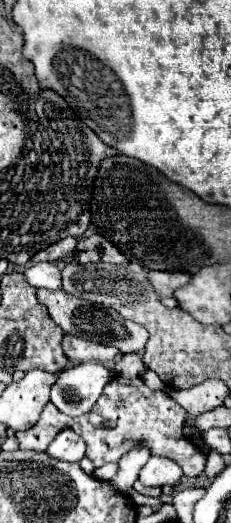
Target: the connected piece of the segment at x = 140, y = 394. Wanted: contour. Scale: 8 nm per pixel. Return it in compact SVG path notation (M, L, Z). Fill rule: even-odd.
M116 377L104 387L100 399L96 401L96 405L90 413L80 415L80 417L68 417L68 415L62 415L58 409L54 409L52 403L48 403L40 415L40 421L32 429L16 433L16 437L20 441L20 449L24 449L24 451L28 451L28 449L46 451L46 445L50 443L50 439L54 439L54 435L52 437L46 435L48 433L46 429L60 431L60 429L68 427L86 441L86 445L88 445L86 457L92 459L96 467L118 461L134 445L146 443L152 449L152 455L168 457L182 467L184 475L198 477L204 473L206 455L184 437L184 431L182 431L184 421L186 421L186 411L180 405L176 405L176 401L172 401L172 397L168 397L164 391L152 391L140 379L138 379L138 387L136 387L136 385L130 385L128 381ZM120 401L122 401L122 407L118 407Z

